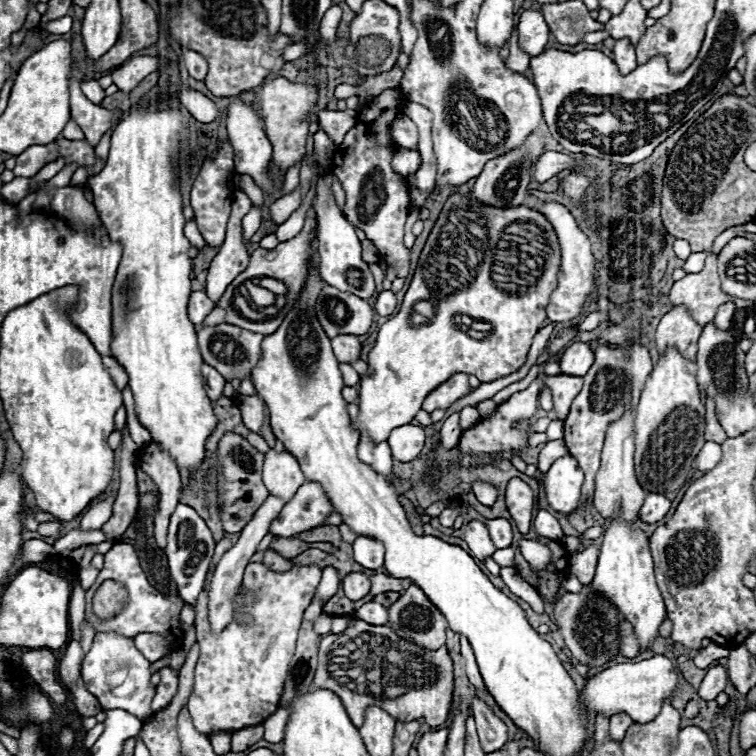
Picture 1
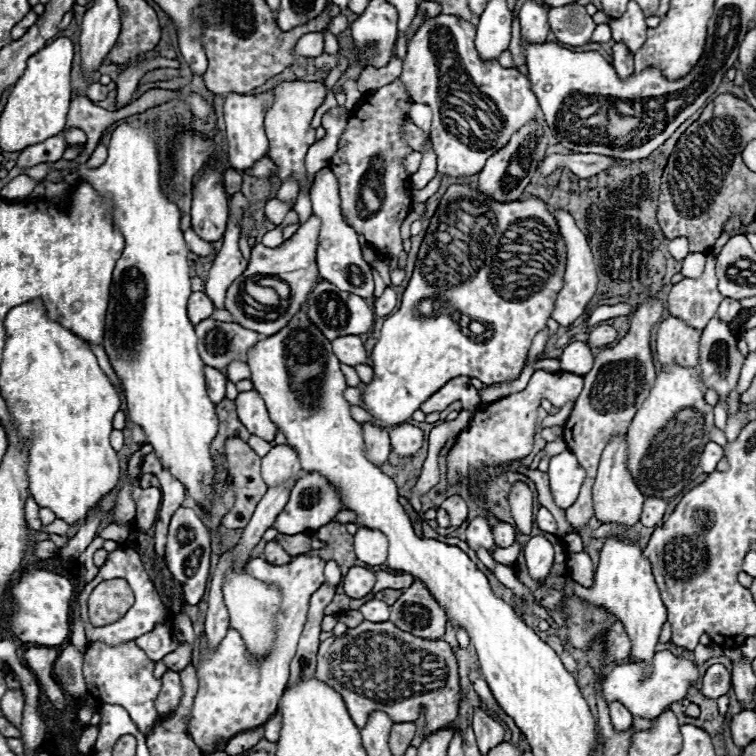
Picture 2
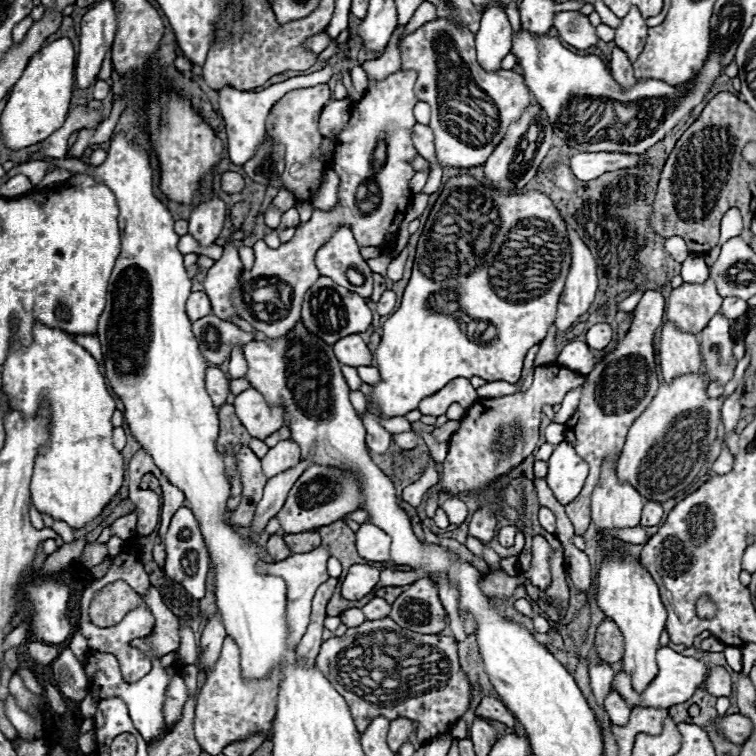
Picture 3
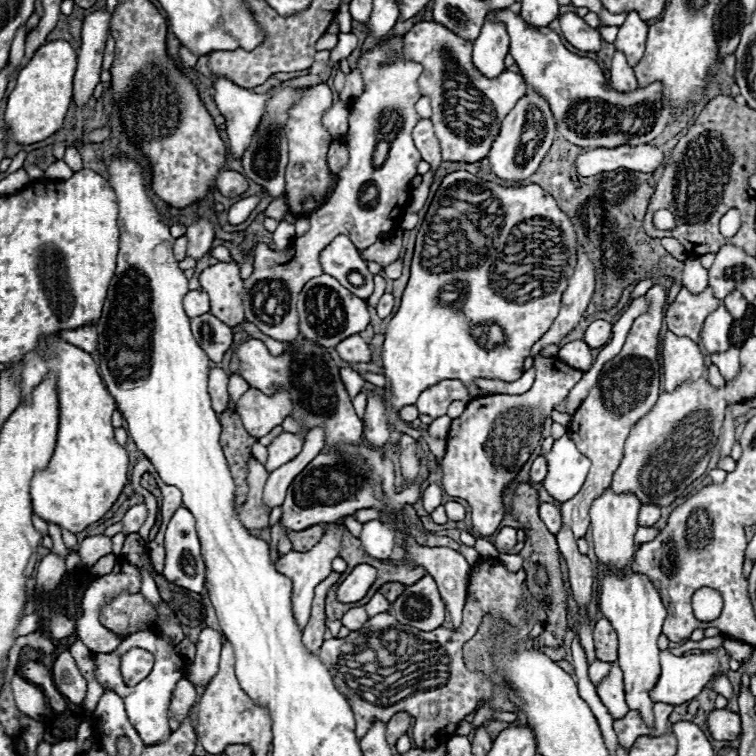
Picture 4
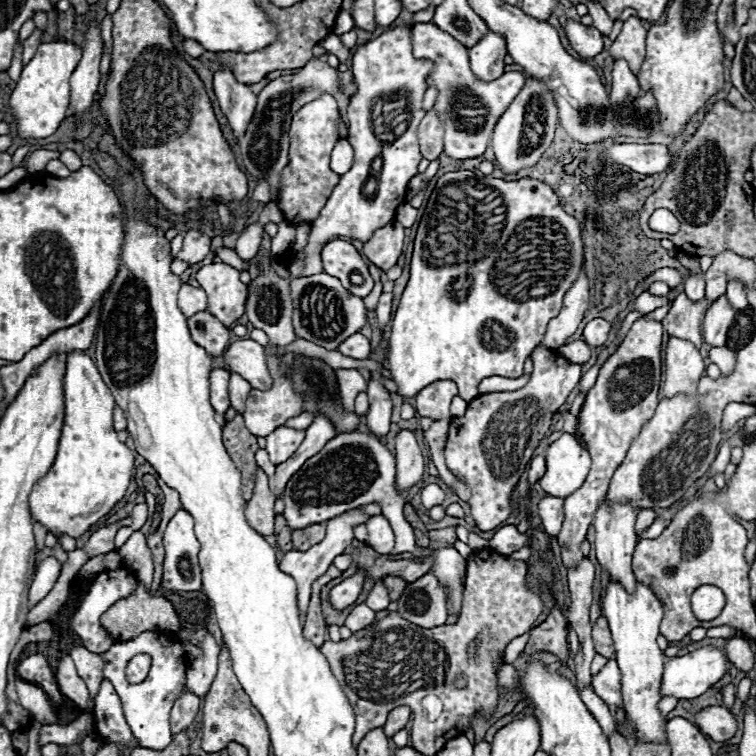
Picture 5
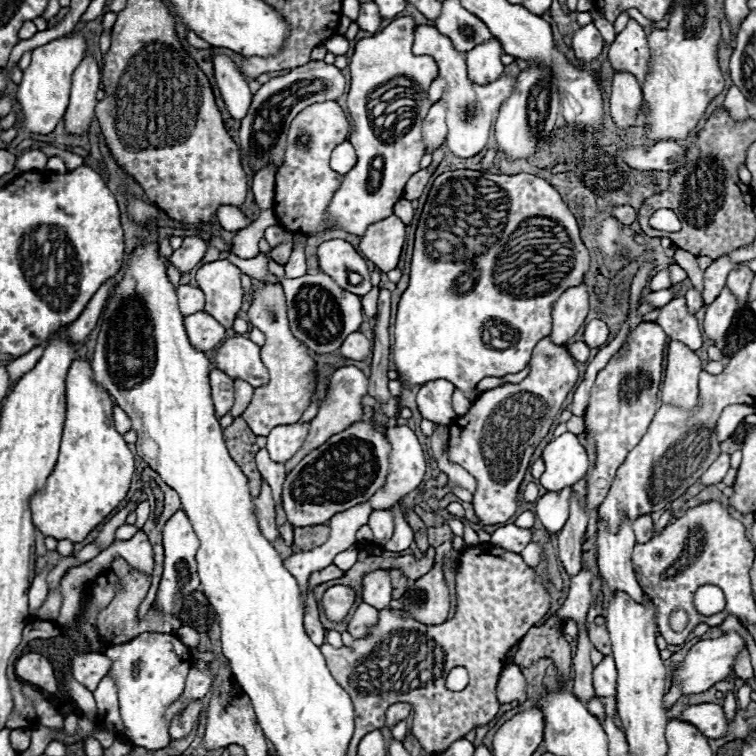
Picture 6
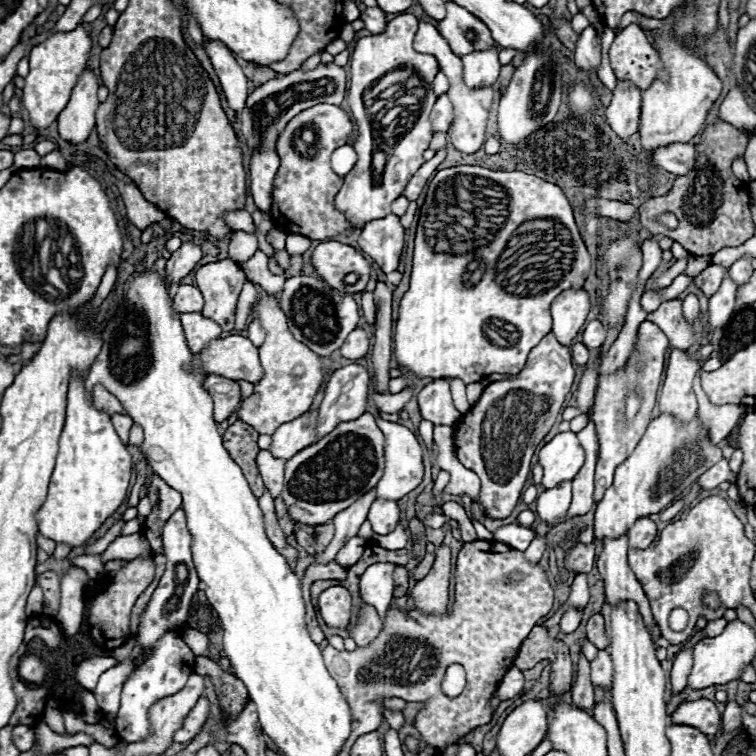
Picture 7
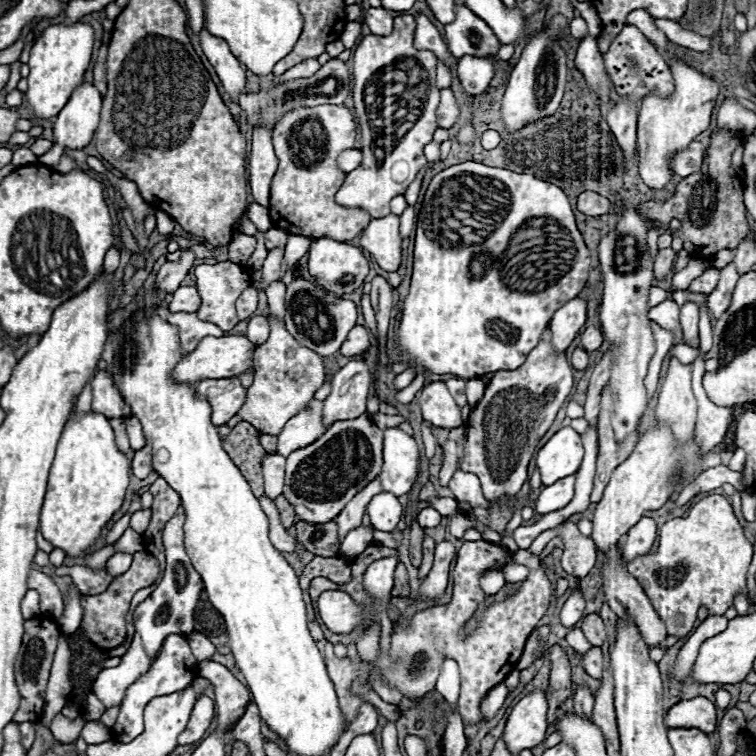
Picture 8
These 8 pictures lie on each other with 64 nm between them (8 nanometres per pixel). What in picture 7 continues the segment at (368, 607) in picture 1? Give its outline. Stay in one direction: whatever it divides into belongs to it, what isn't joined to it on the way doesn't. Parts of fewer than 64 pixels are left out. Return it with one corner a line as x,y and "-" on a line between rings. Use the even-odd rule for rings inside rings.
372,564
360,578
360,596
366,604
378,610
380,618
384,618
384,614
390,610
394,590
394,568
394,564

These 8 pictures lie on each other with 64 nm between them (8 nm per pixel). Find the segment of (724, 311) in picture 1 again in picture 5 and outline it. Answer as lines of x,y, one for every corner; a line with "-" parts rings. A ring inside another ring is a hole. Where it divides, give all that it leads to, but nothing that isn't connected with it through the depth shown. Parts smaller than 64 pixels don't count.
734,280
728,284
728,292
726,292
726,298
730,302
730,306
736,310
736,312
742,312
746,306
748,306
748,300
746,300
746,290
742,286
742,282

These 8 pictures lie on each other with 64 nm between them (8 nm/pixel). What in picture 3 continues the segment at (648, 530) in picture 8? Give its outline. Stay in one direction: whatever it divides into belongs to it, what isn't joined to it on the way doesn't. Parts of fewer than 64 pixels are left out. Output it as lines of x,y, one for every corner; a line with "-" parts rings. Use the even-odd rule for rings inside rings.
650,500
650,502
644,504
644,510
642,510
642,522
640,522
640,524
642,524
642,526
656,526
656,524
660,522
662,514
664,514
662,504

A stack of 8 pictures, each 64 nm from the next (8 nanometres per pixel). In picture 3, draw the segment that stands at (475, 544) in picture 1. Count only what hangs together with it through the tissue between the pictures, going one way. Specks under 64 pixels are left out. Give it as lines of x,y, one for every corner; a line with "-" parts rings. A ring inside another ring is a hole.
482,504
480,510
474,512
474,516
470,520
468,536
478,538
480,542
488,544
488,542
492,542
494,534
496,534
496,516
492,514
492,510
486,504

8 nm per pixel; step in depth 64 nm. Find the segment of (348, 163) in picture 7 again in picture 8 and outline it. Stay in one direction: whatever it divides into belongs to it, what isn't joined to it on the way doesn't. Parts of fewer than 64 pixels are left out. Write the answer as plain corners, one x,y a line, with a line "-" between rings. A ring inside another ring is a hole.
356,148
344,150
344,152
340,152
340,154
338,154
338,168
340,168
342,172
350,172
352,168
356,168
356,166
358,166
360,158
362,158
362,152
358,152

